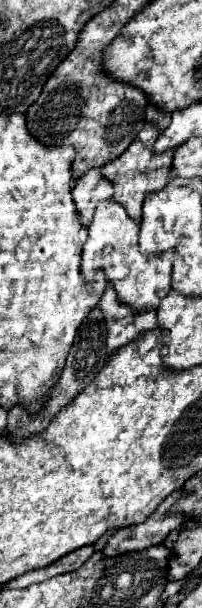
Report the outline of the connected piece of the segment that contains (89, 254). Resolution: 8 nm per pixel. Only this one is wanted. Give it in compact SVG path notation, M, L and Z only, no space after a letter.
M100 202L98 210L94 214L94 222L88 228L88 242L82 252L82 264L80 272L84 276L84 284L90 288L94 282L94 274L100 270L106 276L106 282L110 282L116 290L116 296L120 302L128 304L136 312L142 310L156 310L160 300L168 296L172 290L172 264L176 260L174 250L154 254L154 256L142 256L138 250L138 224L126 214L126 210L112 202Z

